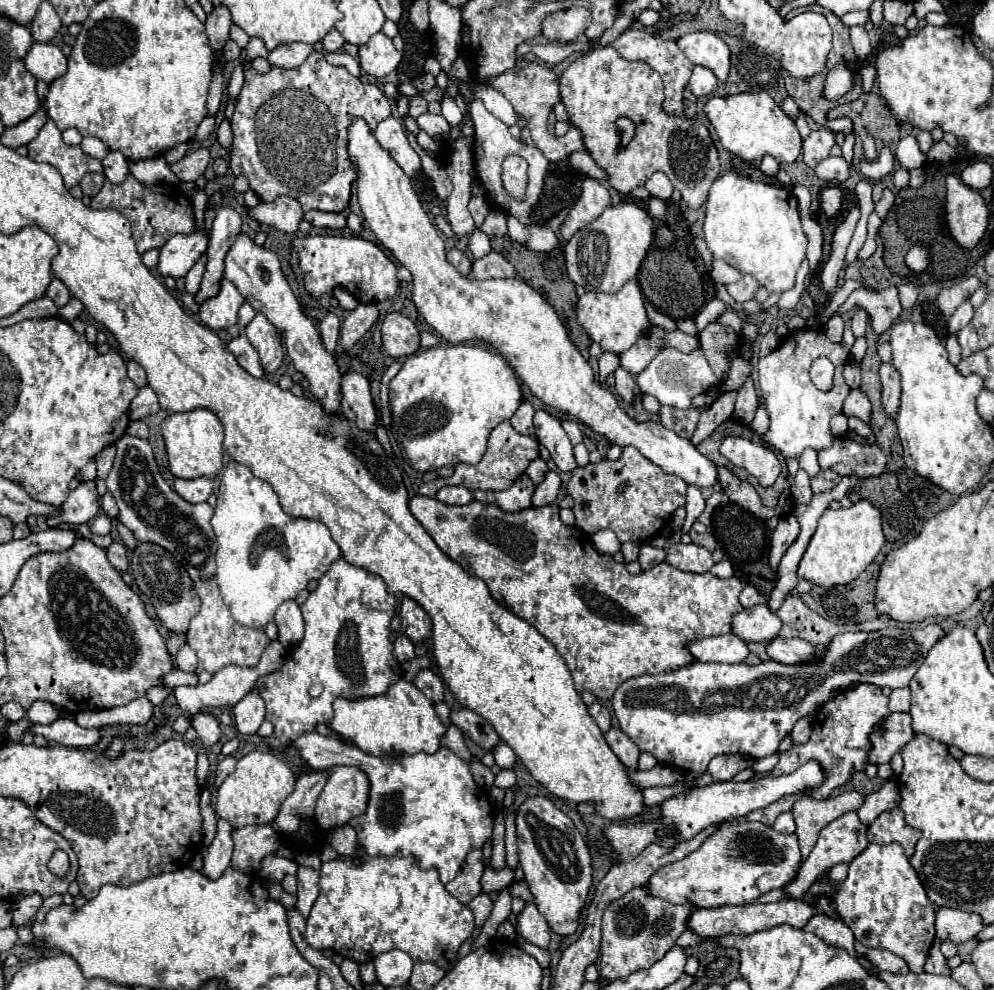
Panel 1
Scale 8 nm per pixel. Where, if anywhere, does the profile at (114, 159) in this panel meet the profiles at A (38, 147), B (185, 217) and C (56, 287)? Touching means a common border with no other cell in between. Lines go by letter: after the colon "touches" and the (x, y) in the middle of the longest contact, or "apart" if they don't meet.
A: touches (102, 166)
B: touches (115, 182)
C: apart

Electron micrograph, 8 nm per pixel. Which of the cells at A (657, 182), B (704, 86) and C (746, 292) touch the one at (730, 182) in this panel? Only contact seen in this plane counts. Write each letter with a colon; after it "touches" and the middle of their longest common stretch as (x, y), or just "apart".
A: apart
B: apart
C: touches (753, 278)

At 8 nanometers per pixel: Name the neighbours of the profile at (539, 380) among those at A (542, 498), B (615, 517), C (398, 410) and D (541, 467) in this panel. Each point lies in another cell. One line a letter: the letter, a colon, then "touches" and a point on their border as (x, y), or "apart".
A: apart
B: touches (656, 464)
C: touches (492, 348)
D: apart

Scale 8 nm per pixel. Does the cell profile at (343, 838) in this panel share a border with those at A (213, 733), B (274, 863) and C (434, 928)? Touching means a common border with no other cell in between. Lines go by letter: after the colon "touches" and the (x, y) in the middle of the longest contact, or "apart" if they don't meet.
A: apart
B: apart
C: touches (351, 855)

